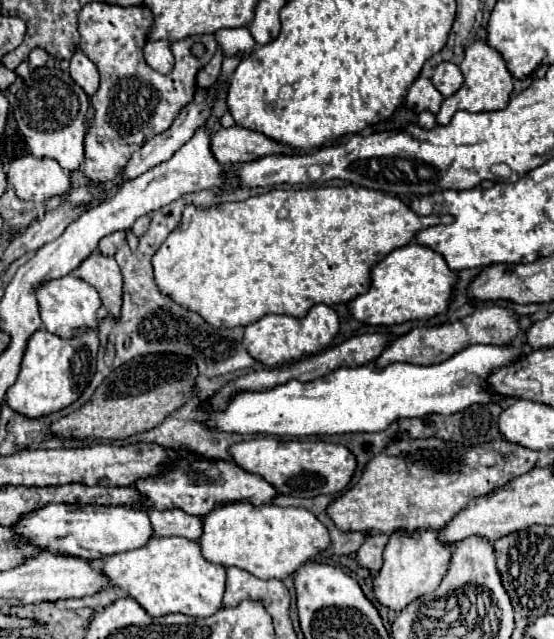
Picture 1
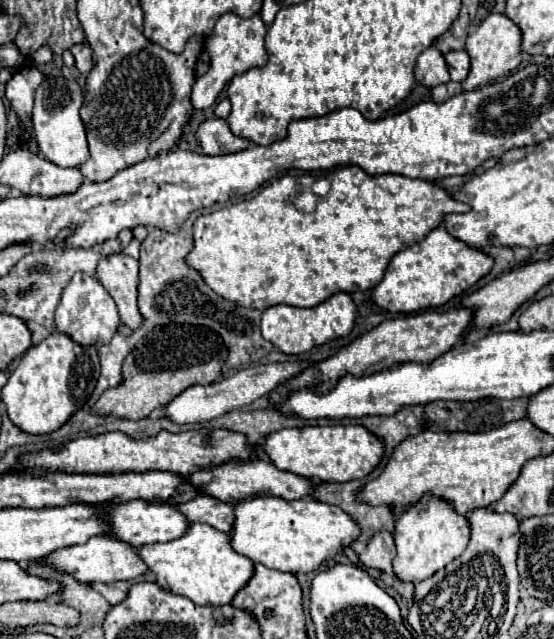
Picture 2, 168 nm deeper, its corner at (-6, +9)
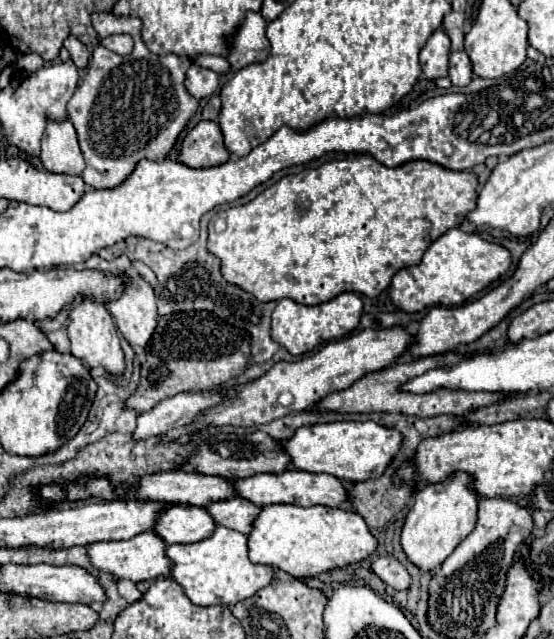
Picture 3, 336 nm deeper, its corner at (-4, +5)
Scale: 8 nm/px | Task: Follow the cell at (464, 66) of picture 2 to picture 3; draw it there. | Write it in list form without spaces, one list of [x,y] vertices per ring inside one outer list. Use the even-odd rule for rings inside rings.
[[[452,52],[450,54],[450,80],[454,86],[466,86],[474,78],[472,62],[466,52]]]

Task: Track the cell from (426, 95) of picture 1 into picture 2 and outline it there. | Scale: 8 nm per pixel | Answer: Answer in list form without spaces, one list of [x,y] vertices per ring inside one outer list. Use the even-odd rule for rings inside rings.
[[[430,46],[426,52],[418,56],[414,66],[414,76],[416,76],[416,82],[420,82],[426,88],[436,88],[440,84],[450,82],[444,56],[436,46]]]

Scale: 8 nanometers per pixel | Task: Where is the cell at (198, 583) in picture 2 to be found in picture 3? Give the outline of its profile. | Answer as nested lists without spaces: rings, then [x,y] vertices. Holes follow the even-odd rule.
[[[216,526],[214,534],[194,544],[172,544],[166,548],[174,564],[172,578],[186,590],[186,596],[198,606],[226,604],[234,606],[238,600],[254,596],[260,588],[274,580],[274,568],[268,564],[254,564],[248,558],[248,536],[232,528]]]

